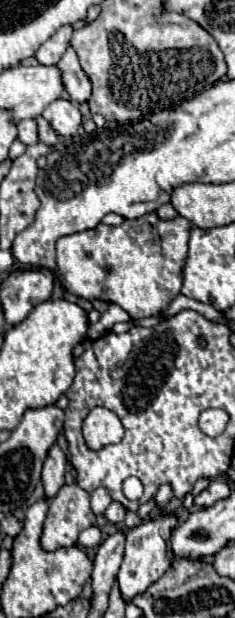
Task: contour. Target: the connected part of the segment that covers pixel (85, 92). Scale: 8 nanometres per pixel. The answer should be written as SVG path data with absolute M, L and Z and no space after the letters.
M68 48L64 58L58 62L62 74L64 74L64 86L66 92L70 94L70 100L74 102L88 102L92 96L92 82L90 78L84 74L78 56L74 52L74 48Z

